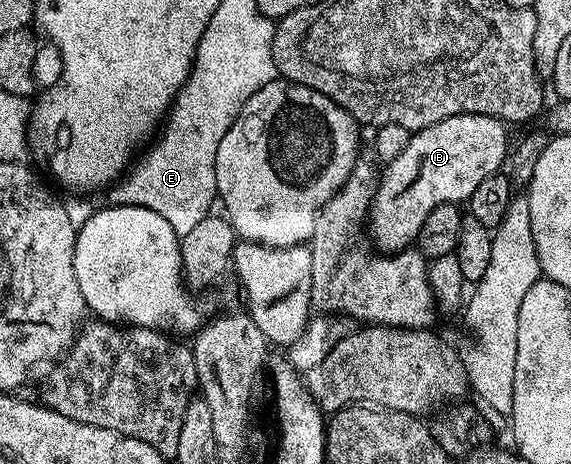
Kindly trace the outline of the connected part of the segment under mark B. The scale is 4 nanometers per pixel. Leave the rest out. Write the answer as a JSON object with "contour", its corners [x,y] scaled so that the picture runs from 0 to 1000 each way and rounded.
{"contour":[[[795,246],[720,287],[711,323],[678,347],[664,373],[658,416],[644,446],[643,515],[673,547],[727,528],[732,496],[739,496],[739,478],[760,444],[811,442],[844,390],[884,360],[893,325],[888,280],[874,250]]]}

